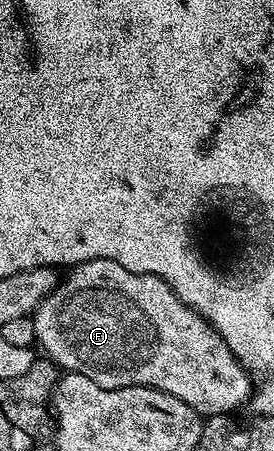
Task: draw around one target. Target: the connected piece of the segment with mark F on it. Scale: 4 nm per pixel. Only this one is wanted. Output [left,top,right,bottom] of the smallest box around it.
[33,259,252,417]

